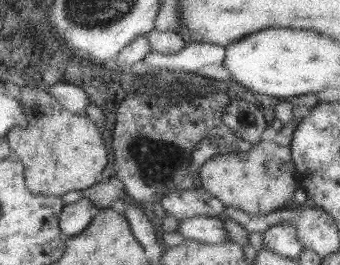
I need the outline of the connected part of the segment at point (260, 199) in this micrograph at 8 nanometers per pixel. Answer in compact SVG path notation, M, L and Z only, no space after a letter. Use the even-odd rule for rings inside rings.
M297 113L290 124L284 125L276 134L270 152L266 152L264 147L253 145L250 150L242 153L214 155L199 171L202 189L210 192L225 206L240 209L248 215L274 213L276 216L279 210L286 207L286 203L292 201L292 195L298 186L295 165L291 159L291 143L293 133L302 119Z

